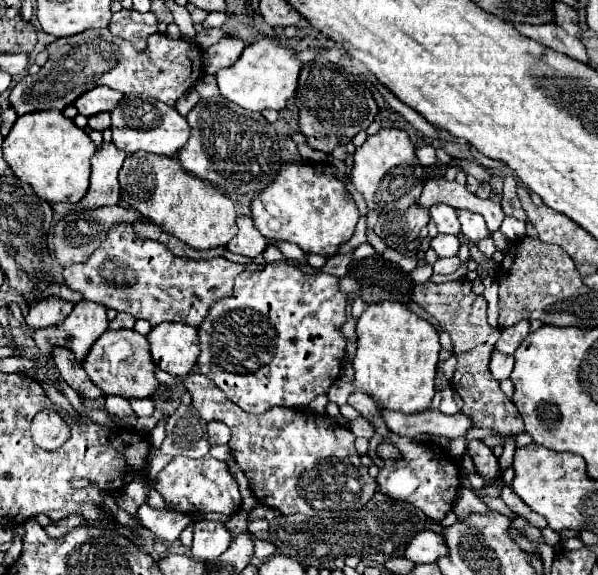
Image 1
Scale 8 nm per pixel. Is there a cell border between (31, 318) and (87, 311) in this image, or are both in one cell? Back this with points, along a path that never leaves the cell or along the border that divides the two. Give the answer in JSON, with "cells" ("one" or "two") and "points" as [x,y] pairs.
{"cells":"two","points":[[33,330],[44,330],[45,328],[56,326],[56,323],[68,317],[75,304]]}

